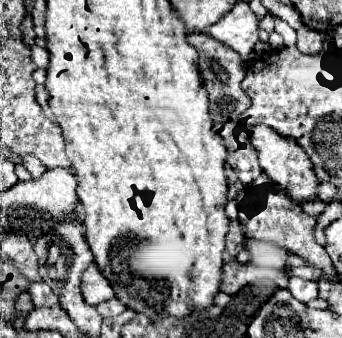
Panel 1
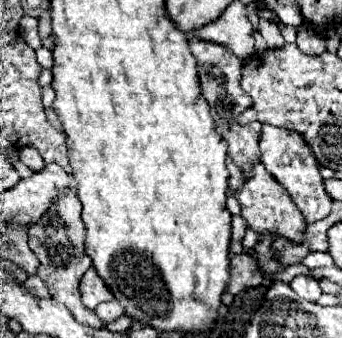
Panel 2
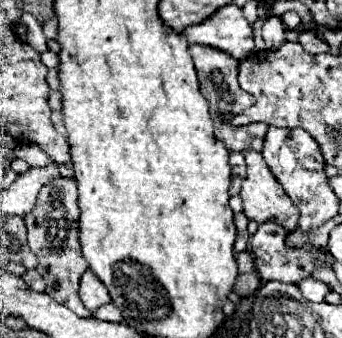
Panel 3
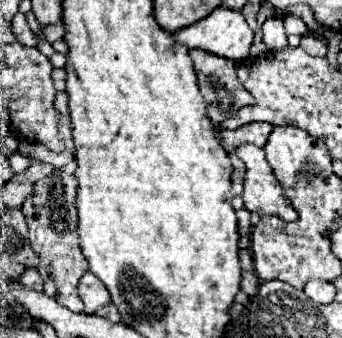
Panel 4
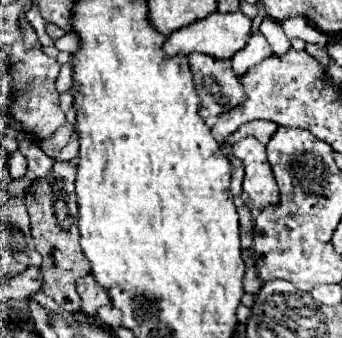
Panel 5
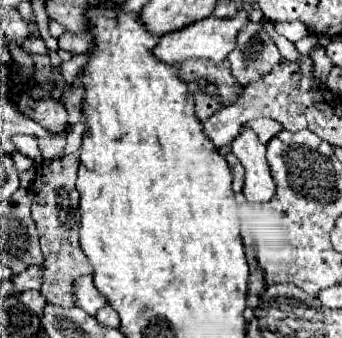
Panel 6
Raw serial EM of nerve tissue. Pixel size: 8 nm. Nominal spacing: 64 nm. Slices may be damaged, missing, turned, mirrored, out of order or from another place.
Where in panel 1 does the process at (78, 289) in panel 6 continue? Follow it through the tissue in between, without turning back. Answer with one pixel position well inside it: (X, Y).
(94, 288)

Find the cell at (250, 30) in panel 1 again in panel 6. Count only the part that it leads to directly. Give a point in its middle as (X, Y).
(213, 40)

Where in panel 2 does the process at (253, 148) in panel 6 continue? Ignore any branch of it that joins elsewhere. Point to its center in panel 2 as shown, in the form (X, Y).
(264, 204)

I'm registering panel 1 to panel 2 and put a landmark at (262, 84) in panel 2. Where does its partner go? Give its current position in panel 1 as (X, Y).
(262, 84)

